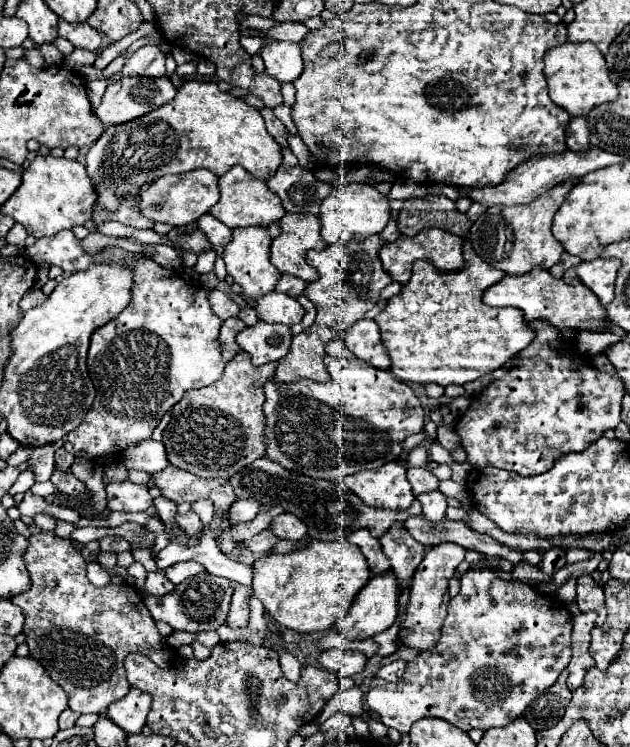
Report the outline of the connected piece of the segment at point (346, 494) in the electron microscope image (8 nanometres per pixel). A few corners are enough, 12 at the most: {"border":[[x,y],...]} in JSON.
{"border":[[256,459],[230,477],[240,499],[280,505],[312,539],[376,539],[422,513],[366,507],[342,483]]}

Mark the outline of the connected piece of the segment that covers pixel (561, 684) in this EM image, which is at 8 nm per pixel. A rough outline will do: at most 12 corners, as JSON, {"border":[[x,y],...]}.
{"border":[[568,671],[546,689],[524,717],[536,731],[562,719],[572,691]]}

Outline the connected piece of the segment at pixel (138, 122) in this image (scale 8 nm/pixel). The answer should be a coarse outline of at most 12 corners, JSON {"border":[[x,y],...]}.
{"border":[[216,83],[108,125],[86,153],[100,209],[168,173],[242,165],[280,145]]}

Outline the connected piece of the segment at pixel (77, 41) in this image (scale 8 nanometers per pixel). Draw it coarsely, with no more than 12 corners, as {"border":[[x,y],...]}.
{"border":[[58,21],[58,35],[96,51],[102,37],[88,23]]}

